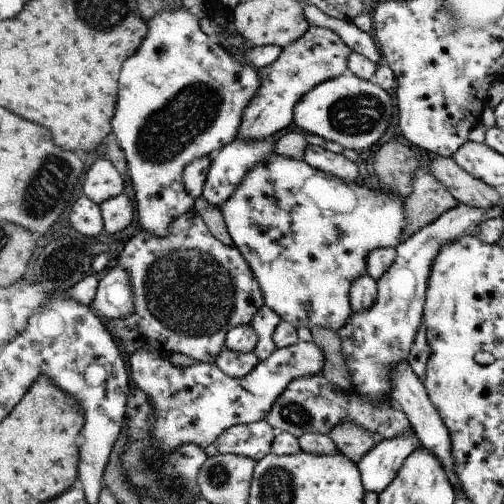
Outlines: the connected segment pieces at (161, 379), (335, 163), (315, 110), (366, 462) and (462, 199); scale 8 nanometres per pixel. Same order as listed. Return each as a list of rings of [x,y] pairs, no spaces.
[[[298,341],[298,344],[294,344],[294,346],[277,349],[272,357],[259,361],[250,374],[240,378],[224,374],[215,364],[200,361],[196,361],[194,366],[188,368],[178,368],[169,361],[169,358],[144,349],[127,356],[127,361],[128,371],[134,384],[150,396],[154,411],[157,412],[157,417],[154,418],[153,432],[154,458],[150,458],[150,460],[156,466],[160,466],[178,446],[195,444],[205,449],[208,445],[214,444],[217,438],[231,426],[264,420],[268,416],[274,400],[278,398],[279,394],[282,394],[290,382],[301,376],[321,374],[322,368],[324,368],[324,352],[314,341]]]
[[[308,144],[303,160],[310,166],[321,169],[326,174],[334,174],[336,178],[346,182],[355,182],[359,178],[360,170],[354,161],[342,153],[334,153],[318,145]]]
[[[349,69],[340,77],[321,82],[306,93],[294,109],[293,121],[306,133],[318,134],[324,140],[340,144],[344,149],[361,151],[371,148],[384,136],[396,113],[393,94],[380,88],[373,80],[360,80]]]
[[[414,430],[412,434],[384,439],[376,444],[357,463],[366,492],[380,494],[394,480],[408,455],[420,446]]]
[[[439,157],[432,160],[427,170],[444,184],[444,188],[459,203],[486,210],[498,206],[500,202],[501,192],[497,188],[479,178],[474,178],[452,157]]]

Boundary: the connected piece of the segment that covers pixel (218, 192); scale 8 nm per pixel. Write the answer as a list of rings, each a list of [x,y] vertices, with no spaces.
[[[236,137],[213,154],[201,196],[210,206],[221,207],[233,196],[246,174],[272,152],[273,144],[268,140],[250,142]]]

